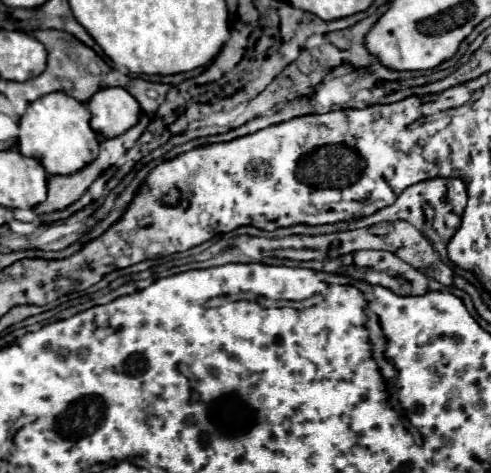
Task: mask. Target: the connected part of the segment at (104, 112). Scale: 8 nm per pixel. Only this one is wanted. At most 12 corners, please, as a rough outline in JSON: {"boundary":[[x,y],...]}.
{"boundary":[[122,87],[88,101],[92,129],[106,139],[140,119],[138,101]]}

